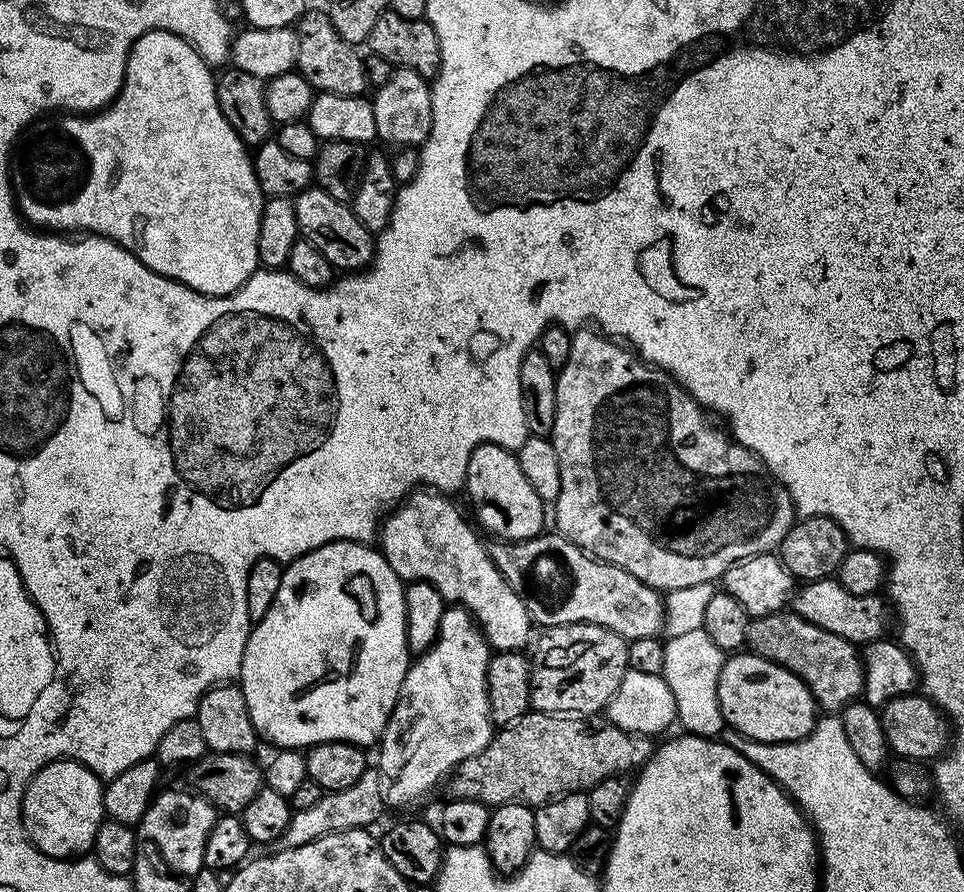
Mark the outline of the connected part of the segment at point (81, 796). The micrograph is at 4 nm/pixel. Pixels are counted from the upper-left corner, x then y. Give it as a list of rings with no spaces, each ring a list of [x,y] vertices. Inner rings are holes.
[[[76,760],[47,764],[24,788],[20,817],[28,841],[42,854],[55,860],[83,857],[92,847],[98,826],[106,819],[101,777]]]

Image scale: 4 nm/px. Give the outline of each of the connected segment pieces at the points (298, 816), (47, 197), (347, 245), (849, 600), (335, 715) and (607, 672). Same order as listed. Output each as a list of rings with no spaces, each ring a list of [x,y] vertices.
[[[369,768],[349,789],[323,793],[311,808],[293,812],[292,820],[287,824],[286,830],[274,842],[270,842],[268,845],[252,844],[248,850],[248,860],[257,860],[274,853],[296,849],[307,842],[316,841],[320,837],[329,836],[335,832],[344,832],[346,829],[371,827],[370,824],[379,818],[382,808],[386,806],[383,785],[379,771]]]
[[[150,30],[142,34],[134,42],[132,52],[128,55],[128,65],[124,75],[124,85],[114,97],[111,104],[99,112],[91,114],[60,114],[55,117],[56,128],[64,132],[68,141],[64,141],[58,133],[40,132],[36,140],[40,144],[48,144],[48,149],[40,148],[36,152],[36,160],[24,160],[20,168],[13,167],[10,172],[10,192],[14,203],[23,219],[33,229],[47,230],[52,234],[91,234],[104,236],[115,244],[134,254],[150,270],[167,280],[177,280],[190,290],[201,292],[207,296],[228,296],[236,292],[257,271],[258,258],[258,226],[262,206],[266,199],[256,181],[256,172],[252,169],[253,157],[240,135],[226,122],[216,97],[216,76],[213,69],[200,57],[200,51],[183,40],[178,34],[166,30]]]
[[[319,186],[300,192],[294,197],[294,203],[300,236],[306,242],[310,242],[310,246],[315,246],[326,257],[326,262],[332,264],[333,269],[351,274],[367,268],[372,263],[374,259],[373,233],[364,229],[362,222],[358,222],[358,218],[352,213],[348,204],[338,202],[338,198],[330,198],[330,194],[326,194],[326,190],[322,190]]]
[[[836,578],[801,583],[790,597],[790,610],[798,614],[798,618],[806,618],[806,622],[814,622],[814,626],[822,626],[822,630],[830,630],[857,646],[881,639],[888,616],[890,620],[890,608],[883,595],[855,596]]]
[[[335,540],[329,544],[323,544],[291,561],[285,567],[282,574],[282,586],[278,586],[278,594],[274,597],[274,606],[270,606],[270,610],[266,610],[263,618],[251,625],[238,677],[238,686],[244,691],[250,718],[254,722],[257,733],[263,739],[265,736],[266,739],[273,740],[277,749],[297,750],[335,740],[361,746],[375,745],[379,741],[384,734],[390,714],[398,702],[398,694],[402,690],[402,682],[406,678],[410,663],[406,638],[406,610],[404,609],[405,587],[405,581],[401,580],[398,574],[394,574],[394,570],[390,570],[390,562],[386,562],[383,552],[367,543],[355,540]]]
[[[567,624],[543,633],[532,661],[531,707],[538,712],[596,714],[607,709],[618,682],[630,671],[624,637],[597,624]]]

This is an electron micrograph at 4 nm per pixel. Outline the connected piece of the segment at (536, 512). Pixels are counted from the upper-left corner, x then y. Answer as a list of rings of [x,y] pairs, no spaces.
[[[483,444],[470,454],[470,462],[466,466],[466,478],[464,488],[468,492],[468,500],[472,503],[472,512],[476,515],[475,523],[481,529],[492,535],[496,540],[529,540],[541,535],[544,528],[544,508],[546,501],[538,498],[530,486],[530,481],[522,474],[522,466],[518,466],[518,458],[511,448],[503,448],[497,444]]]

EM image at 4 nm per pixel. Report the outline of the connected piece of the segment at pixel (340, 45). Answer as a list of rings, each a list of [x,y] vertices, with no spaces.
[[[309,10],[300,19],[296,51],[295,71],[310,82],[317,93],[342,94],[343,96],[364,96],[370,85],[364,69],[364,56],[357,45],[346,42],[330,22],[327,11]]]

